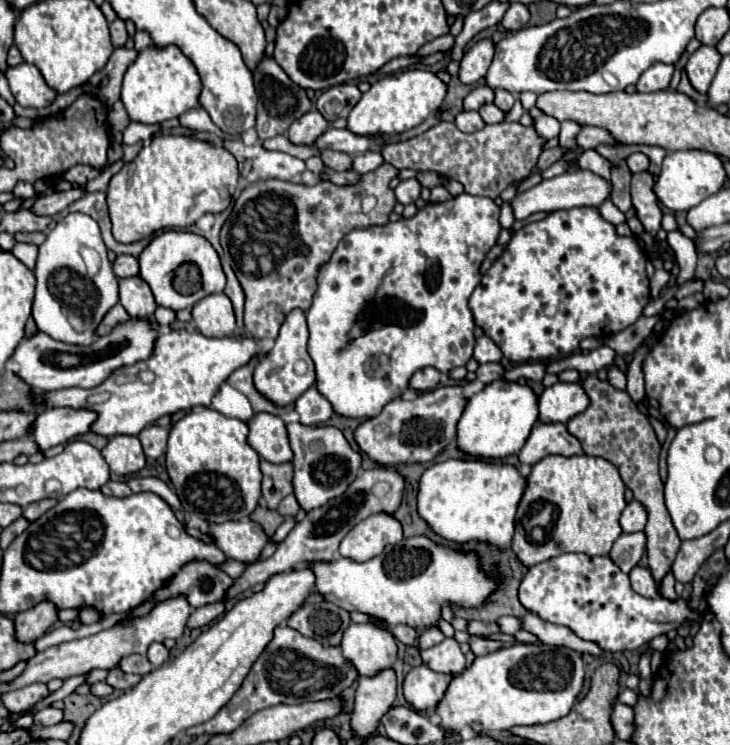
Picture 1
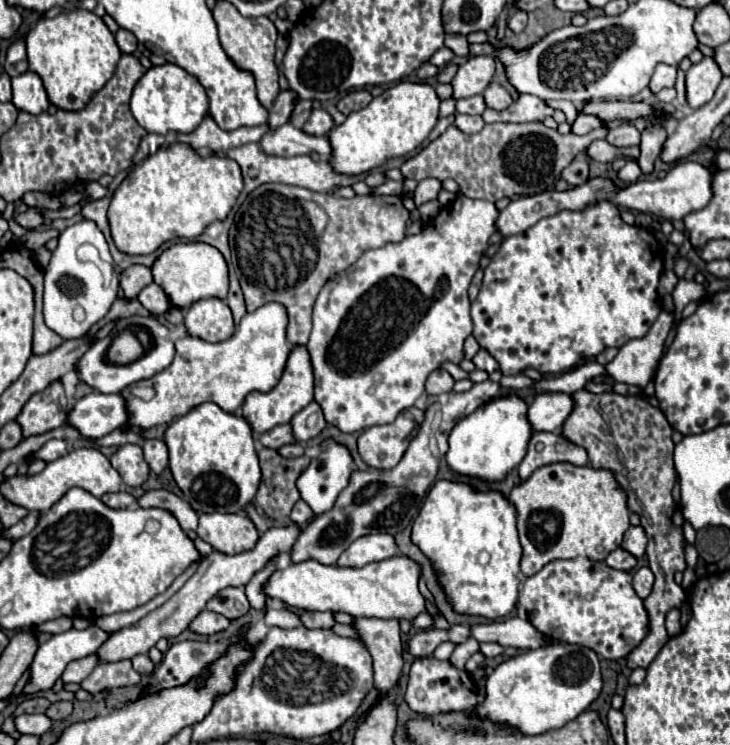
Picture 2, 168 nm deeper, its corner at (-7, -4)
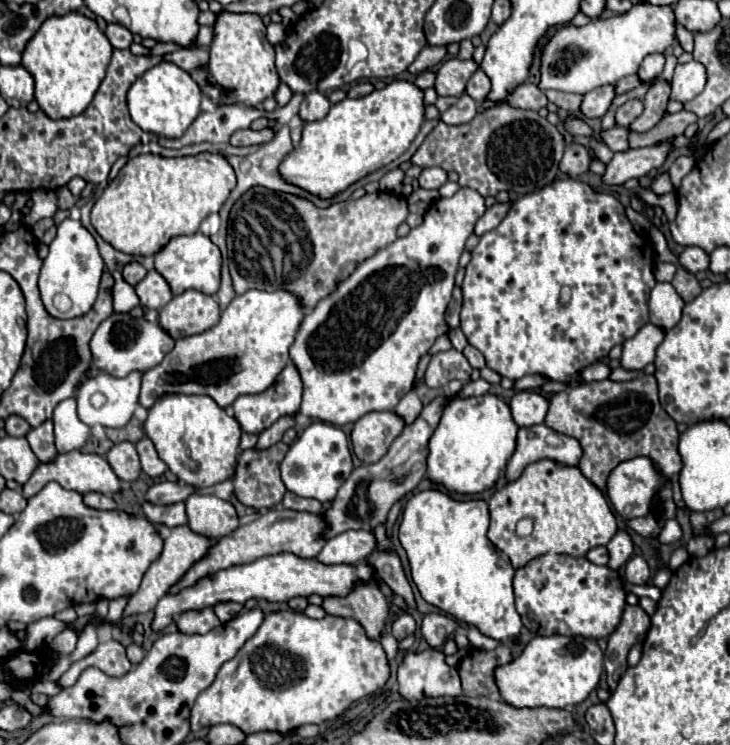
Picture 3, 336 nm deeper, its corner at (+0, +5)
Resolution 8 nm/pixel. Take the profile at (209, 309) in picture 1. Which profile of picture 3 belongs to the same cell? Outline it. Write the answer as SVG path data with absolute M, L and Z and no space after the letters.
M186 290L174 296L158 312L158 324L174 338L194 336L206 332L220 320L220 308L216 300L198 290Z

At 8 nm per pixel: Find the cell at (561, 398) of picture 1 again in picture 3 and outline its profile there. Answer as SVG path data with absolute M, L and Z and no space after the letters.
M530 390L516 392L512 396L508 406L510 406L514 422L520 428L542 424L544 416L548 412L548 400L546 400L546 396L542 396L540 392L530 392Z

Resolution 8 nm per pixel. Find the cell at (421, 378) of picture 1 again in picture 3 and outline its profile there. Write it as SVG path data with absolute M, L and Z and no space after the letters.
M452 348L448 352L438 352L430 358L424 380L426 380L426 386L438 388L438 386L446 386L454 378L468 382L470 374L472 374L472 366L464 358L464 354Z

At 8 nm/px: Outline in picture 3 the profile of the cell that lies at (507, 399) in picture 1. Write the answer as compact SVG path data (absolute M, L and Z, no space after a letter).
M494 394L456 398L440 418L434 434L428 440L426 478L456 494L480 494L492 488L516 450L518 426L512 420L510 408Z

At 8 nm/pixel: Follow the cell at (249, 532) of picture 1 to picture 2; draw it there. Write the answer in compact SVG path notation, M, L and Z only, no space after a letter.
M201 513L197 535L221 553L243 553L259 541L259 531L249 517L223 513Z

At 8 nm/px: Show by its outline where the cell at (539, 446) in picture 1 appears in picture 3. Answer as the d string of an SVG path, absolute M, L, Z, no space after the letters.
M546 424L520 428L516 438L516 450L506 468L508 482L518 480L528 464L544 458L564 466L578 466L582 458L580 442L572 436L554 432Z

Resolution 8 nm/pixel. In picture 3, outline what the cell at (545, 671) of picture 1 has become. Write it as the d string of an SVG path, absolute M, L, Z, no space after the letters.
M536 636L518 658L514 658L510 664L496 668L496 684L500 686L500 694L504 702L516 706L516 708L566 708L568 704L580 704L588 698L588 694L598 686L600 676L604 672L602 668L602 650L592 638L584 636Z

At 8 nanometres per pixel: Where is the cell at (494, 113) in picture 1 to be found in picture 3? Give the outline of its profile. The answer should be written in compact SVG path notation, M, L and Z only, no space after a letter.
M520 84L508 98L506 102L510 106L516 106L516 108L526 108L526 110L540 110L548 104L544 92L536 86L536 84Z

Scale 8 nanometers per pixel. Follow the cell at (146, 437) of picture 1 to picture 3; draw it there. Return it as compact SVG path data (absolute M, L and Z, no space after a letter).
M142 438L138 444L136 444L136 450L138 450L138 456L140 456L140 462L142 462L142 470L150 476L150 478L158 478L166 472L166 464L158 458L156 454L156 448L152 444L150 438Z

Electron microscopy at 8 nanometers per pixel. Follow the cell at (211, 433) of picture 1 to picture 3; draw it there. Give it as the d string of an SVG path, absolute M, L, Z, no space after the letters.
M160 396L154 406L148 408L148 418L142 422L142 428L168 468L196 490L222 482L234 474L242 430L236 418L228 416L210 396Z

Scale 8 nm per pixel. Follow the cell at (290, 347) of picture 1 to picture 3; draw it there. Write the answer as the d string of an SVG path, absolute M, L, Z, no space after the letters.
M288 364L274 386L270 386L268 390L260 392L260 394L252 394L252 396L240 396L232 408L234 408L234 418L238 420L240 428L248 434L260 434L264 428L270 428L278 418L282 416L294 416L300 408L300 398L302 398L302 380L300 374L296 370L294 364Z

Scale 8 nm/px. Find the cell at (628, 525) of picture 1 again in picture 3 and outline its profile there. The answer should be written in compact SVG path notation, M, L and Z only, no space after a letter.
M618 532L610 542L608 542L608 568L612 570L620 570L628 560L630 560L630 554L632 554L632 540L626 532Z

